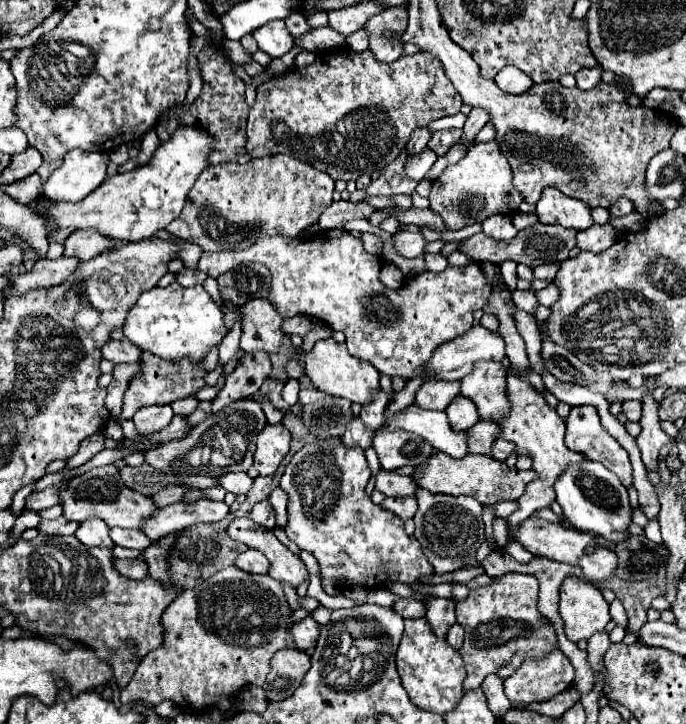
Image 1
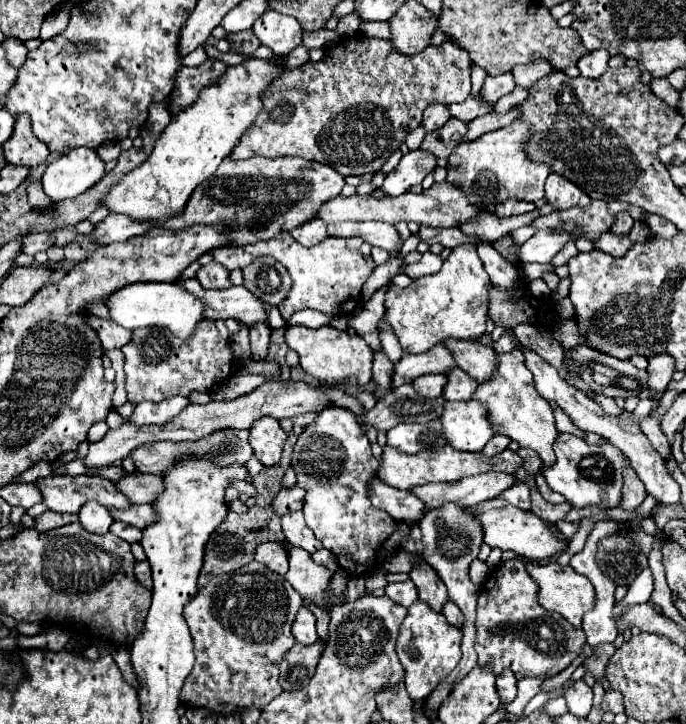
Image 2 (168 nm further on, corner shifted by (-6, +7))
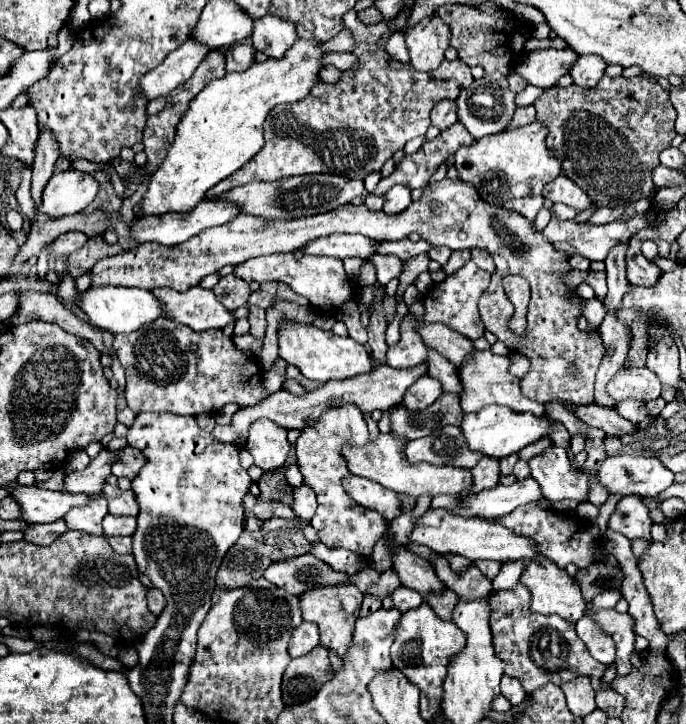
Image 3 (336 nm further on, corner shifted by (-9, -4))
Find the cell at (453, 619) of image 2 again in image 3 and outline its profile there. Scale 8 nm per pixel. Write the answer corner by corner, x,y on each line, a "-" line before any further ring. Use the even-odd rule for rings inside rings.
445,590
443,594
427,596
427,598
425,598
425,602
427,602
427,604
431,604
431,608
435,610
435,614
437,614
439,618
443,618
443,620
451,622
451,620
453,620
453,610
455,610
455,606
457,606
459,598
457,598
457,594
455,594
455,592

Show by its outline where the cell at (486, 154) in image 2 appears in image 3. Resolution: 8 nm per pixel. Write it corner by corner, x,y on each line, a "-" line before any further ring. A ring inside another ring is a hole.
535,120
515,130
485,136
473,146
463,146
453,156
459,178
473,184
479,196
493,206
503,206
515,198
543,196
545,184
561,174
561,164
547,152
545,136
547,128

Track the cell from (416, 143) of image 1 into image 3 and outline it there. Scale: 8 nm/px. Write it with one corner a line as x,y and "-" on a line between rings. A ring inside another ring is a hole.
441,100
433,110
431,110
431,124
437,126
439,130
447,130
451,124
457,122
457,104
449,100

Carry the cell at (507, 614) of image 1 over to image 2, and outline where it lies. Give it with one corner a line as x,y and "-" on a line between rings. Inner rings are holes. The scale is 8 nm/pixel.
520,559
504,561
492,577
486,579
478,597
478,619
476,619
476,653
478,665
492,665
494,673
504,669
512,669
516,679
524,677
552,677
554,673
564,671
576,657
580,657
586,645
586,637
582,629
572,627
562,615
548,617
548,611
538,605
536,601
536,583
528,577
528,571

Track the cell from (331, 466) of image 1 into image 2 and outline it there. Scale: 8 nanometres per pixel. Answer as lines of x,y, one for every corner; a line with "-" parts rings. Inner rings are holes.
328,407
324,413
316,417
314,423
310,423
298,437
294,445
292,455
292,467
298,475
298,485
304,485
306,489
306,501
304,501
304,515
308,527
314,531
316,539
322,541
322,545
332,551
332,555
338,559
338,565
342,569
348,567
348,573
354,575
368,575
376,571
384,559
398,551
400,543
410,535
410,527
406,523
394,521
388,513
378,511
368,501
368,481
376,477
378,461
372,455
368,437
358,423
358,417
342,407

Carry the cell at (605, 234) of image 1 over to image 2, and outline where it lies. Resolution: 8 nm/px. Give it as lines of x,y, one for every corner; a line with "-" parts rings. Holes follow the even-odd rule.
606,231
600,235
600,239
594,241
594,247
612,255
612,257
624,257
630,251
632,241
628,237
616,237
614,233

